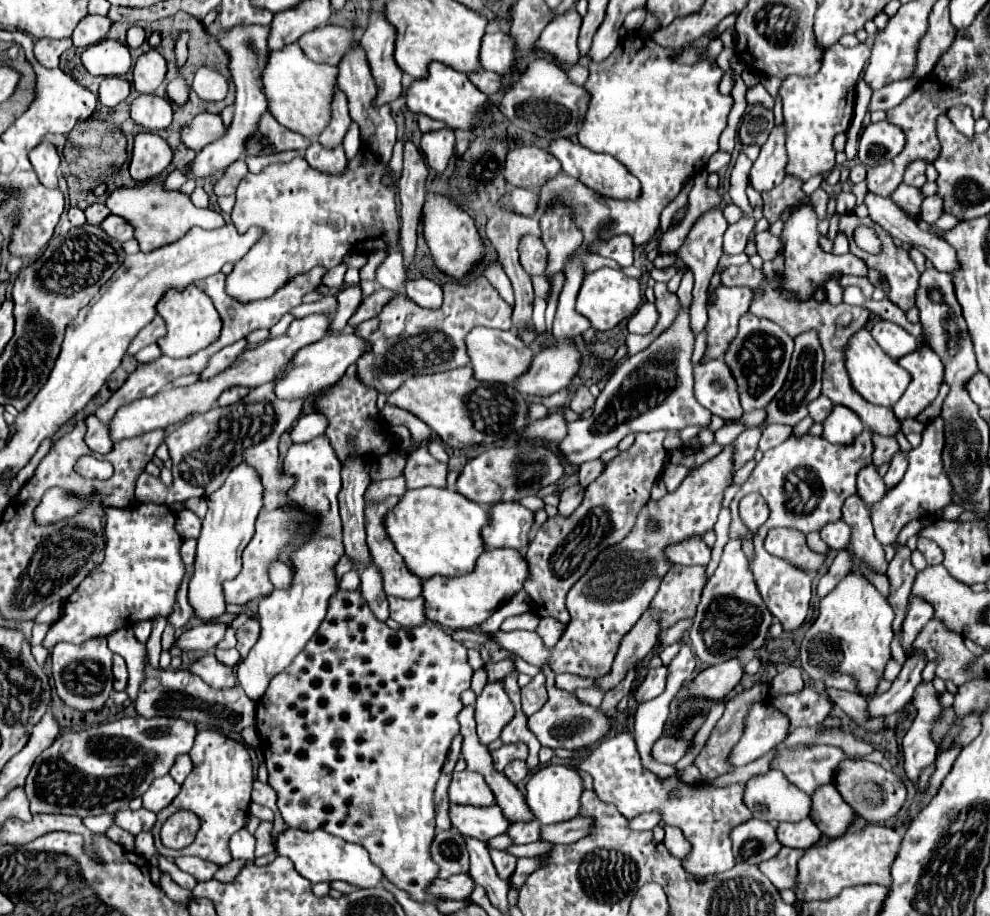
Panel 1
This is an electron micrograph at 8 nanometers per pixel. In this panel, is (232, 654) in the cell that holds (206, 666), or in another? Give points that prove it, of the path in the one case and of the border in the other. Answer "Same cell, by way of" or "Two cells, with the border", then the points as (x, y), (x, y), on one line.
Two cells, with the border (212, 651), (213, 654), (216, 656), (216, 659), (220, 663), (223, 663), (224, 665), (227, 665), (228, 667), (235, 669)

